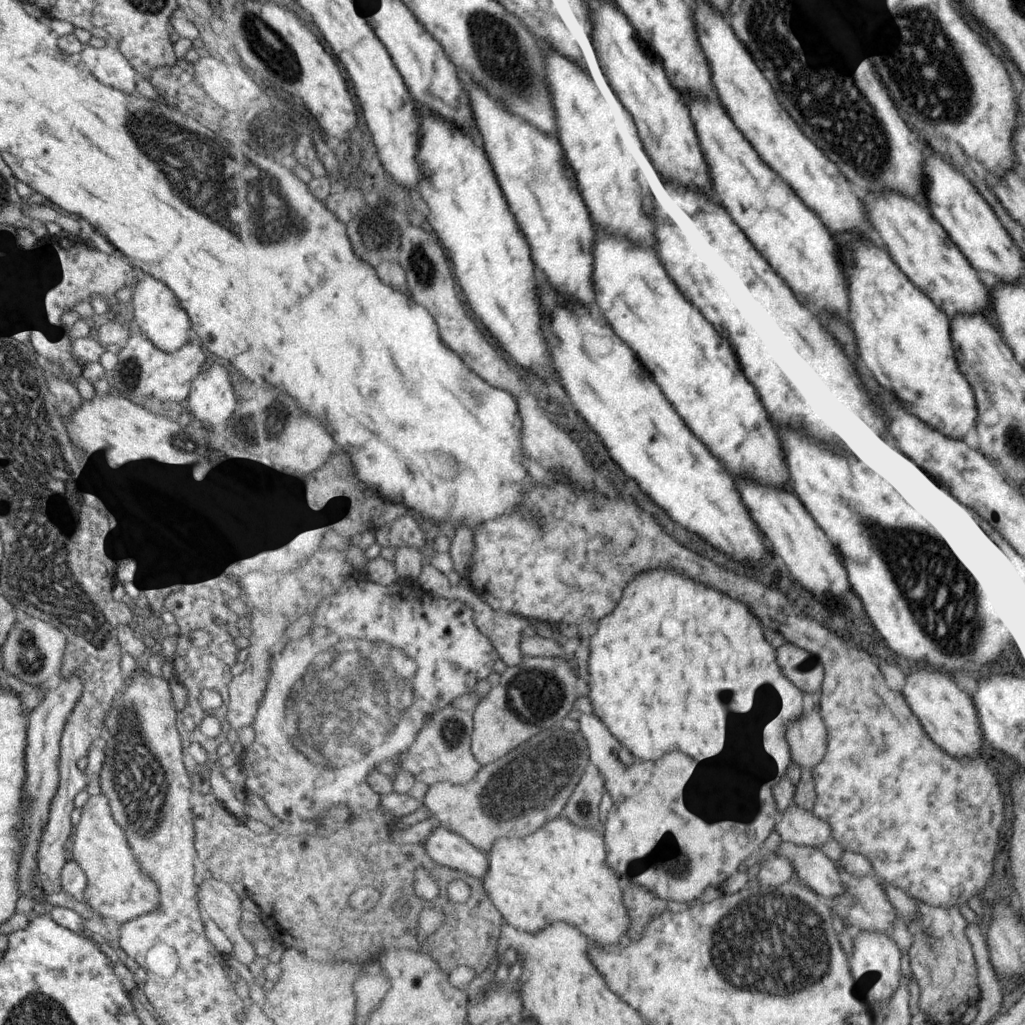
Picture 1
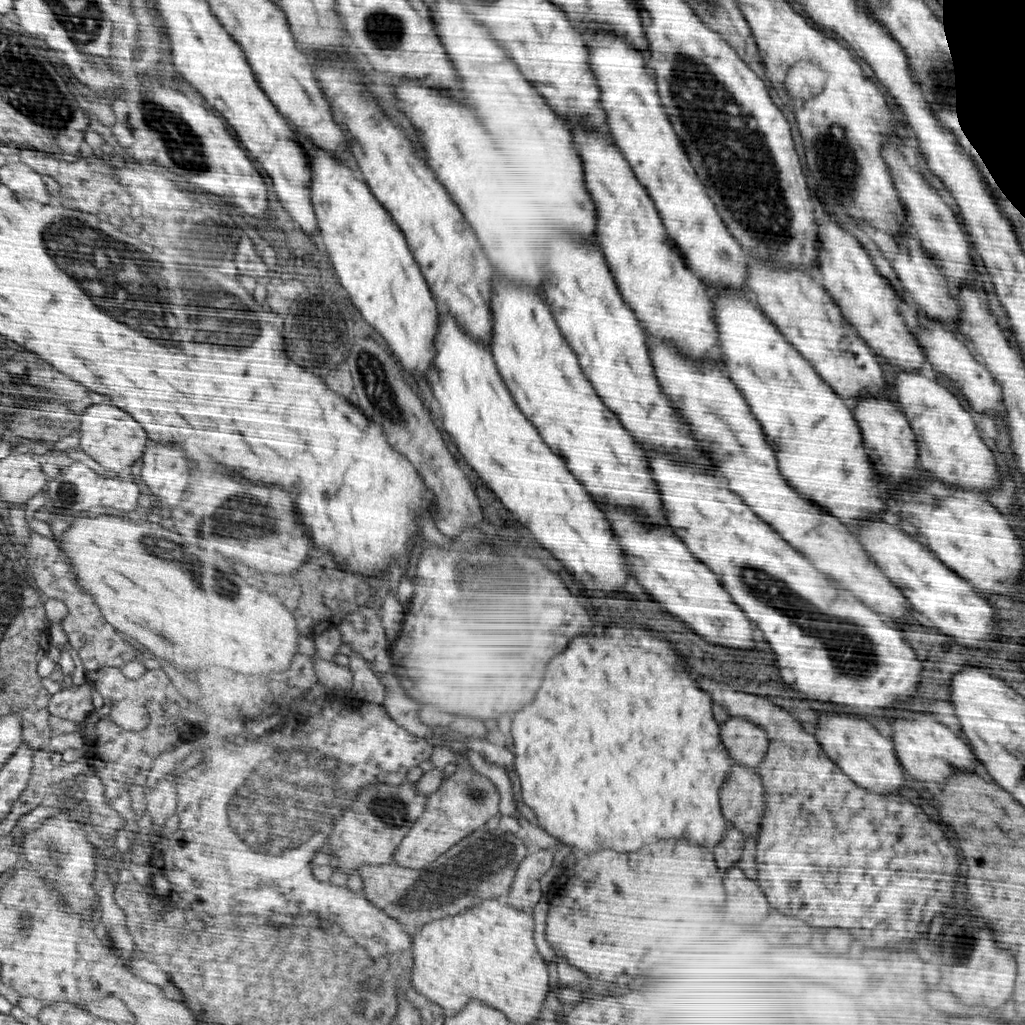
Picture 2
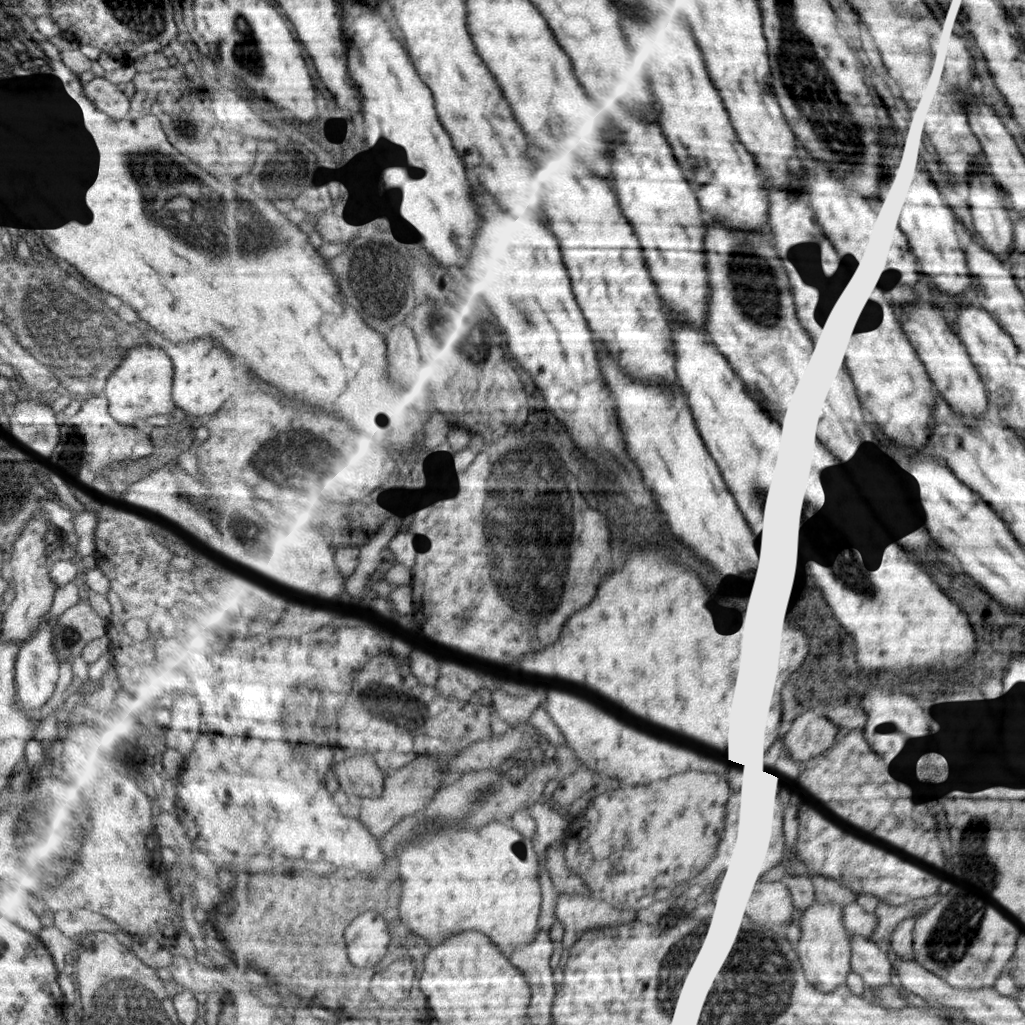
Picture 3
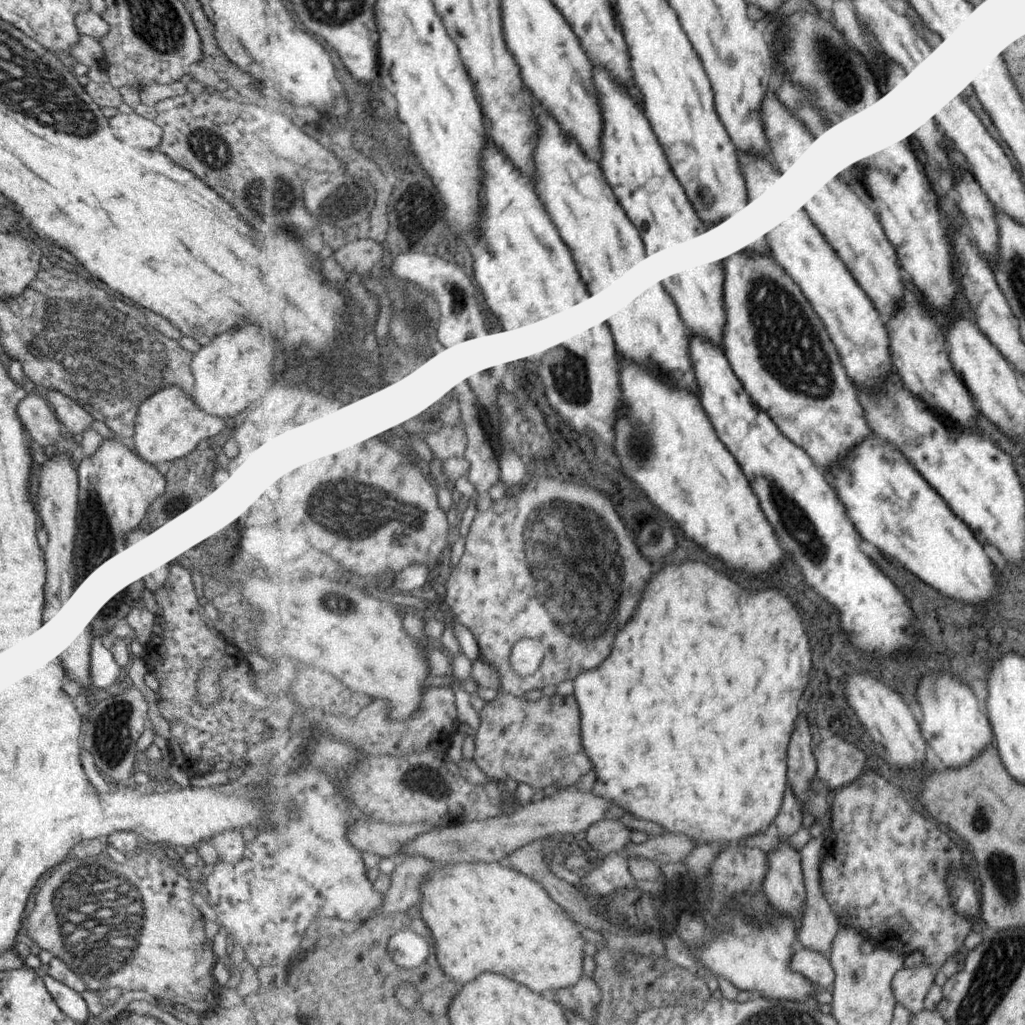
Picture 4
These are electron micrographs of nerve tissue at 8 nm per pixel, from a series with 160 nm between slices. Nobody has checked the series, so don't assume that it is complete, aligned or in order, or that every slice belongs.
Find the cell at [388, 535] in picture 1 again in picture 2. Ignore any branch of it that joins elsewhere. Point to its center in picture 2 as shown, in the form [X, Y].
[363, 633]

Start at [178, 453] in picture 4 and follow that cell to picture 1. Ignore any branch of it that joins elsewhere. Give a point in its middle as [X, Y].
[156, 313]

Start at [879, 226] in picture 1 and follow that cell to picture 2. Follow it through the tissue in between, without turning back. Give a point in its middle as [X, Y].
[808, 314]

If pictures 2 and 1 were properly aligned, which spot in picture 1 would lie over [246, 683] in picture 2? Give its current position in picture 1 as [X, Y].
[303, 594]

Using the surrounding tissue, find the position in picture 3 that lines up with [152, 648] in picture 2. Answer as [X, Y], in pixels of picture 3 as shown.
[180, 551]

